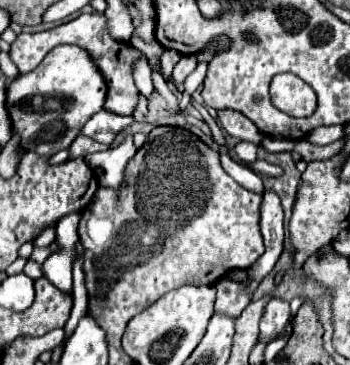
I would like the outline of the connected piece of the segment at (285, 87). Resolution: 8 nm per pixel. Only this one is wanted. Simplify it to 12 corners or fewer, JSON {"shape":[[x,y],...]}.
{"shape":[[277,74],[271,98],[279,110],[309,116],[315,94],[295,74]]}

